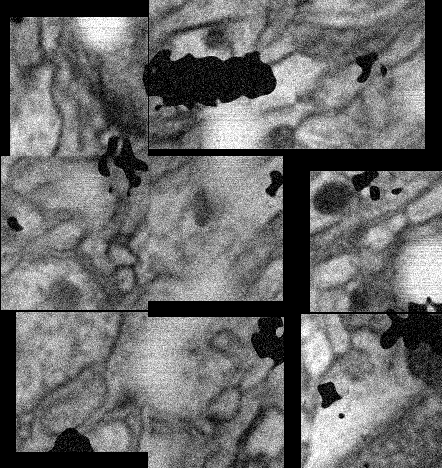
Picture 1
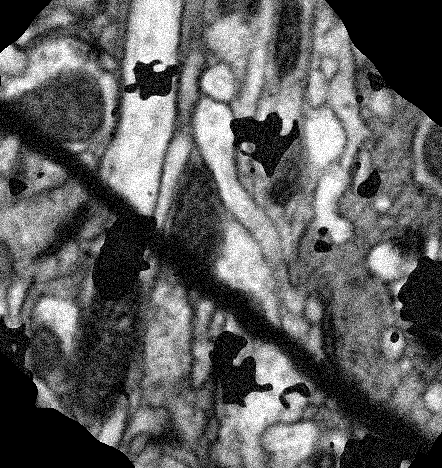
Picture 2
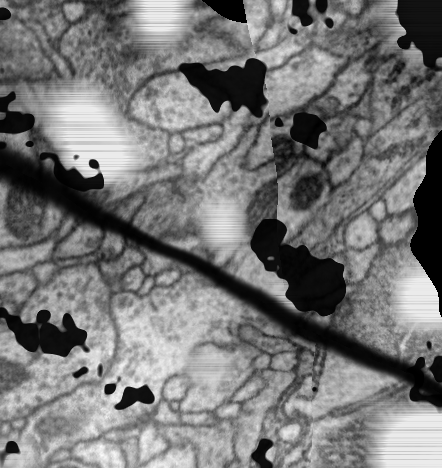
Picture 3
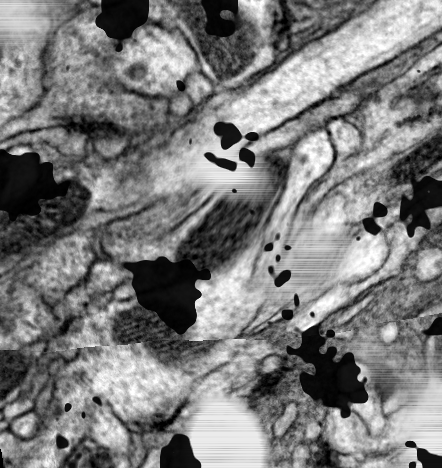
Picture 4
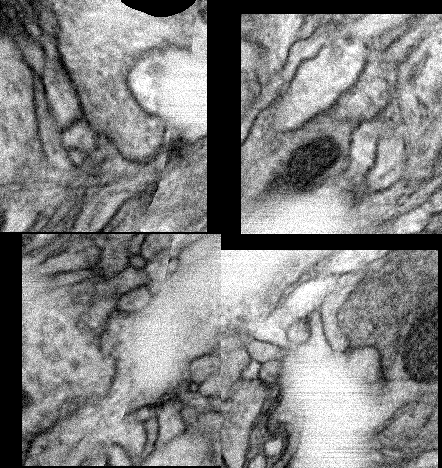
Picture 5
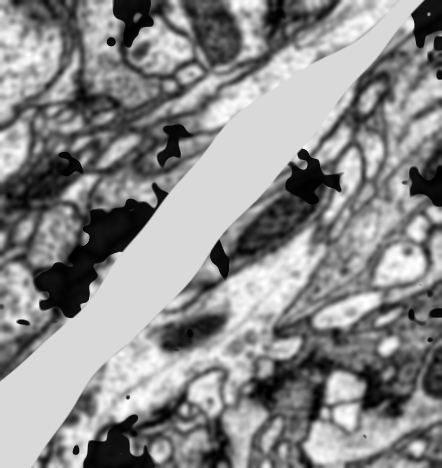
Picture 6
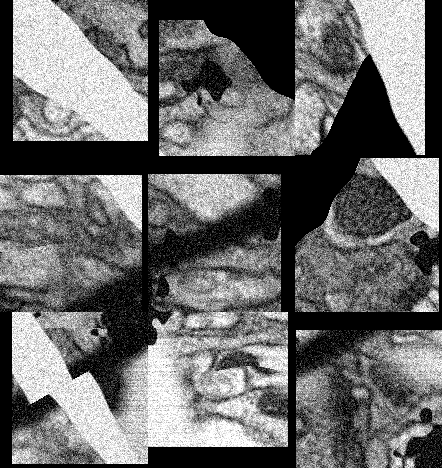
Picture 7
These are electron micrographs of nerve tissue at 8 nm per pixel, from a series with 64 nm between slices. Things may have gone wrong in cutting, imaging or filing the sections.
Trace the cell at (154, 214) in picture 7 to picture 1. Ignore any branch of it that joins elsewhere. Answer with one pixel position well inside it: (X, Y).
(308, 32)

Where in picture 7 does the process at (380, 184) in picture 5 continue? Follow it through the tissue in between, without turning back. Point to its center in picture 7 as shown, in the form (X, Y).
(200, 363)

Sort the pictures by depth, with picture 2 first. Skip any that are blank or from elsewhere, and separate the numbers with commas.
2, 4, 6, 5, 3, 1, 7

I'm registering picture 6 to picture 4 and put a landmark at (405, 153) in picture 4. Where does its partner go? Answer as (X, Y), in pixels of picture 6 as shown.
(427, 152)

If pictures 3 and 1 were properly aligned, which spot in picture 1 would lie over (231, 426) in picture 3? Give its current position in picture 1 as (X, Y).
(202, 438)

